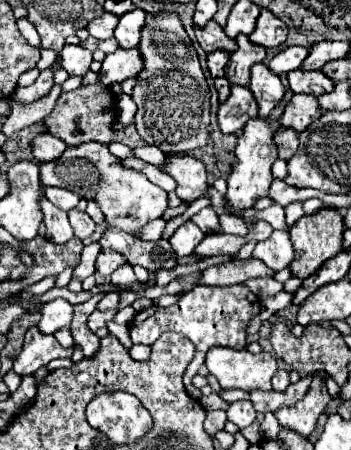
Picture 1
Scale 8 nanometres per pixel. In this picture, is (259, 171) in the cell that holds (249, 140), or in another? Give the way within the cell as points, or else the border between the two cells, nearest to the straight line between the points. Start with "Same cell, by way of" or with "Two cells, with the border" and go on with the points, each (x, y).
Same cell, by way of (249, 161)

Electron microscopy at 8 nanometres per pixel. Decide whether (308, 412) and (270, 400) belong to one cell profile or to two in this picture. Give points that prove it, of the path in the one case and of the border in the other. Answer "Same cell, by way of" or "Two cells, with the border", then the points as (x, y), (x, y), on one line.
Two cells, with the border (273, 412), (299, 403), (300, 399), (307, 395), (315, 374)

